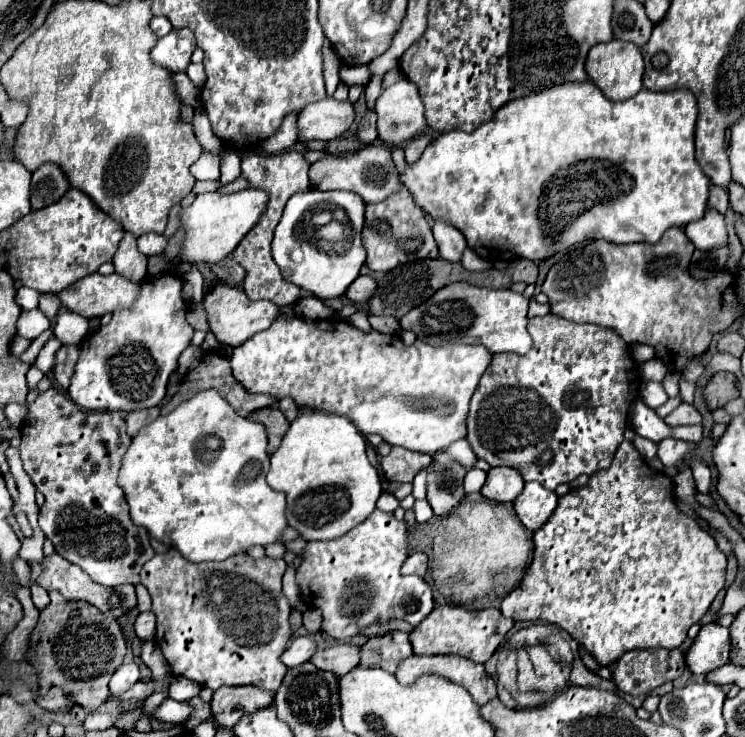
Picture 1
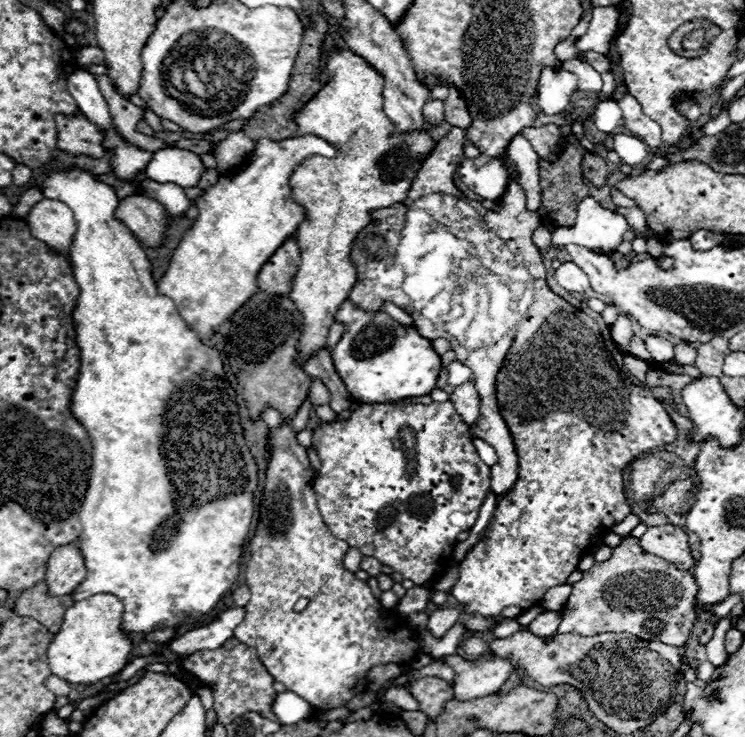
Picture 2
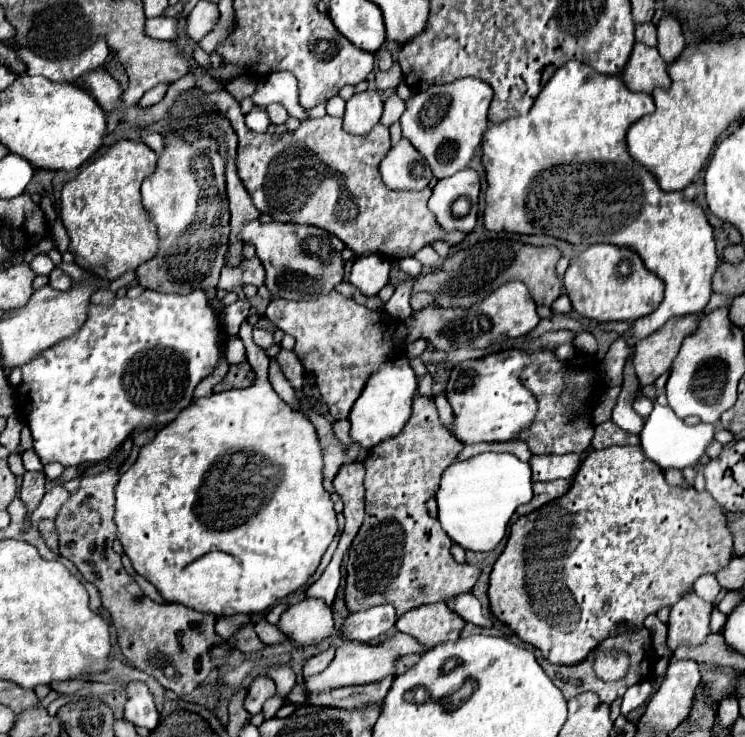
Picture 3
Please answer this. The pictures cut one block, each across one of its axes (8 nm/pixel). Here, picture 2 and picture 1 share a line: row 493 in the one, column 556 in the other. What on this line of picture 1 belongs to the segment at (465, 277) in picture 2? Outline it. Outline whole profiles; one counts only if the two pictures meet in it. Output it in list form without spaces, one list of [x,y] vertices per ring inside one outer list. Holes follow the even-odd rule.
[[[526,482],[522,494],[514,500],[514,510],[518,518],[532,532],[546,524],[556,506],[558,506],[556,492],[550,492],[534,482]]]

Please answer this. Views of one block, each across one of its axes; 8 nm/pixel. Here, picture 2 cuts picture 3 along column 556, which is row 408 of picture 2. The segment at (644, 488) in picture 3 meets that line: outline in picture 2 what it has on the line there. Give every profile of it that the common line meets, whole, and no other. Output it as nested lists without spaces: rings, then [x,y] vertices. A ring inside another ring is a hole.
[[[510,176],[508,190],[504,192],[504,198],[500,198],[498,206],[500,210],[496,212],[486,210],[484,206],[476,206],[476,210],[486,224],[500,234],[512,254],[524,258],[524,268],[536,282],[542,282],[542,286],[534,286],[534,304],[530,306],[526,318],[520,320],[516,338],[508,350],[510,354],[506,354],[514,360],[514,382],[504,382],[504,388],[500,390],[504,394],[498,396],[500,400],[504,398],[504,402],[498,402],[498,408],[510,428],[520,474],[512,490],[504,498],[496,498],[492,520],[482,538],[466,552],[458,566],[458,580],[452,586],[452,596],[458,602],[470,602],[468,612],[478,612],[484,616],[498,616],[506,606],[520,606],[522,610],[528,610],[540,604],[546,594],[544,588],[566,584],[566,578],[578,568],[578,562],[590,548],[592,536],[612,528],[632,512],[624,494],[624,470],[628,464],[652,448],[670,444],[678,438],[672,418],[654,398],[650,388],[632,384],[618,368],[612,354],[604,346],[596,320],[548,288],[542,254],[532,242],[532,232],[542,220],[538,212],[526,210],[526,196],[516,176]]]

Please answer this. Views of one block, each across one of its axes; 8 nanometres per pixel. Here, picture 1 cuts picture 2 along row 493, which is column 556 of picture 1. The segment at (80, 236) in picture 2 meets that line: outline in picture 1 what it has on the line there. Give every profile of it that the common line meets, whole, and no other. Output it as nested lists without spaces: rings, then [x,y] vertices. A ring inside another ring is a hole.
[[[590,80],[586,82],[574,82],[574,84],[562,84],[556,88],[548,88],[542,92],[536,92],[534,96],[524,96],[522,100],[512,100],[510,104],[502,106],[492,120],[478,126],[474,132],[446,132],[440,134],[434,142],[430,142],[420,156],[420,160],[414,166],[406,166],[406,172],[400,174],[402,184],[412,192],[418,206],[422,206],[434,220],[444,218],[454,228],[458,228],[468,248],[476,250],[482,258],[496,262],[496,260],[546,260],[554,254],[570,248],[576,242],[582,240],[606,240],[614,244],[634,244],[634,242],[648,242],[656,244],[660,236],[672,228],[684,228],[686,224],[700,220],[706,212],[708,204],[708,190],[710,190],[710,178],[702,172],[694,158],[694,126],[696,126],[698,106],[696,98],[690,90],[672,90],[672,92],[652,92],[652,90],[640,90],[636,96],[632,96],[626,102],[612,102],[608,100]]]

